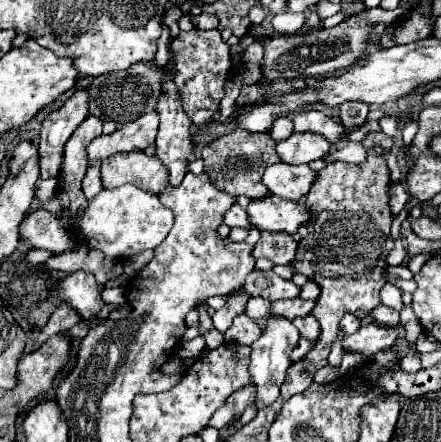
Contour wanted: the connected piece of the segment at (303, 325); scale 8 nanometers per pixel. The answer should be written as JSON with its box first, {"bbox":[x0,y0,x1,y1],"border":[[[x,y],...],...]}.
{"bbox":[292,314,320,340],"border":[[[312,314],[308,316],[302,316],[302,318],[294,318],[292,320],[296,324],[296,328],[300,330],[300,334],[304,338],[310,338],[310,340],[316,340],[320,336],[320,324],[316,322],[316,318]]]}

